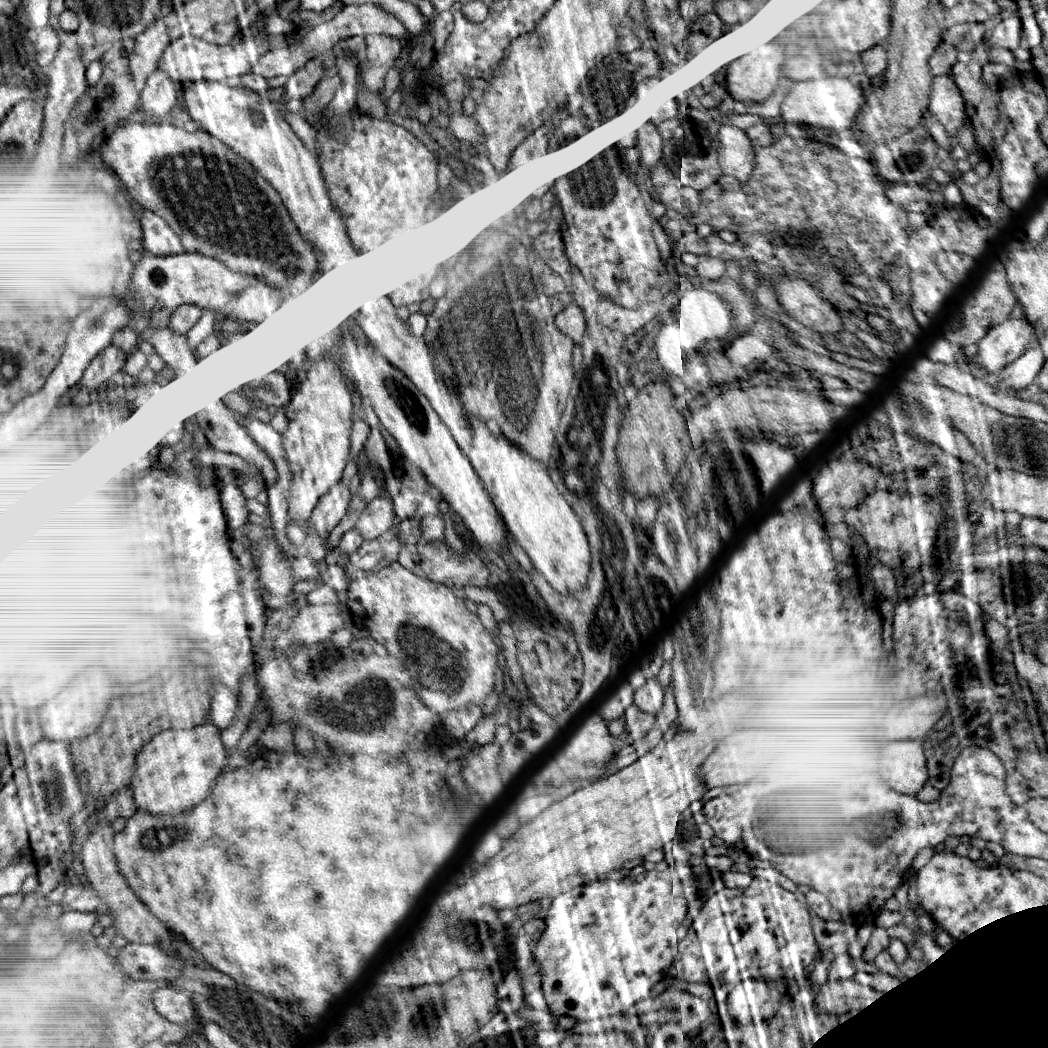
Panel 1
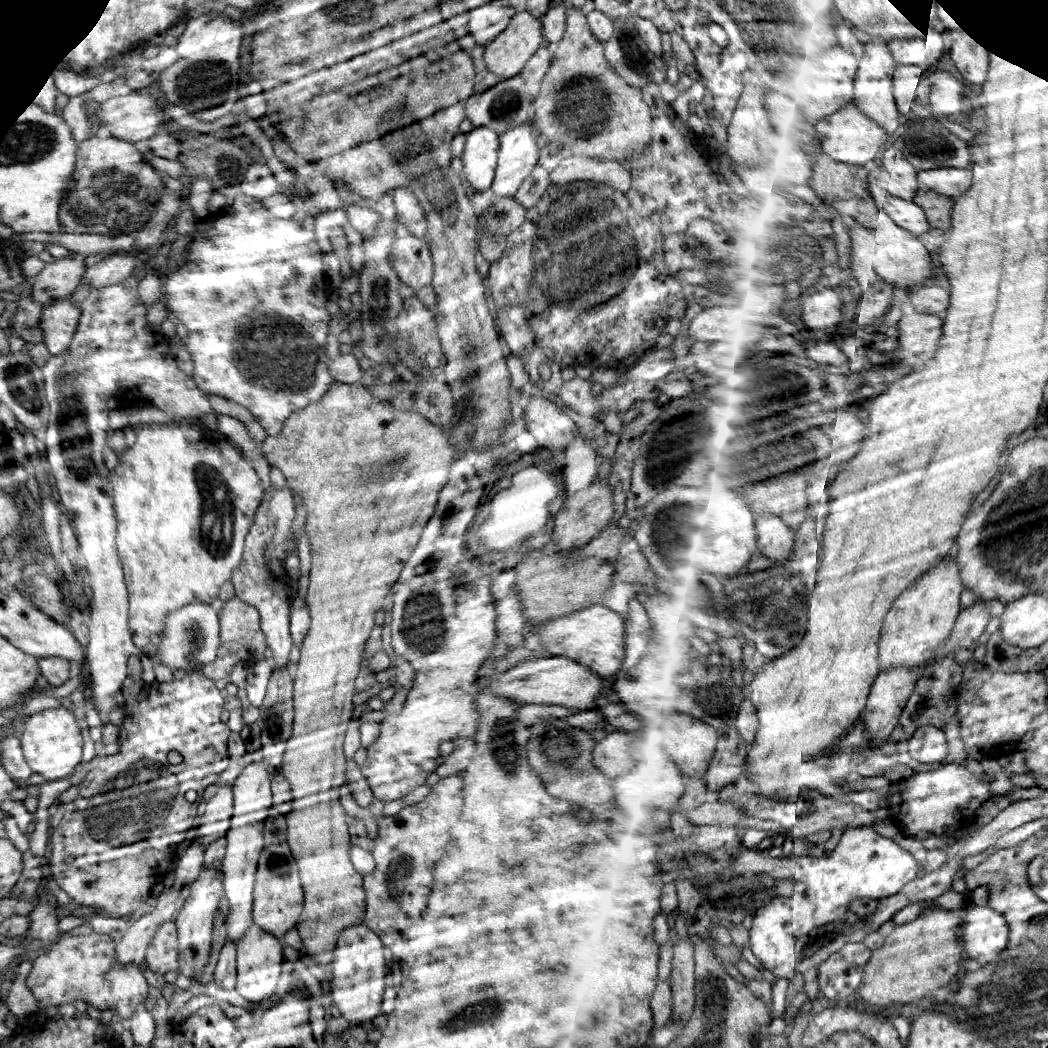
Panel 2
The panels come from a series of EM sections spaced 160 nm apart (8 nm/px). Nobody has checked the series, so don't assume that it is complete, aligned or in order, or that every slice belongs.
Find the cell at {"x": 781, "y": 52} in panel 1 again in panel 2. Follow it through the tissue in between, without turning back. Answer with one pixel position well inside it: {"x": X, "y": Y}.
{"x": 479, "y": 152}

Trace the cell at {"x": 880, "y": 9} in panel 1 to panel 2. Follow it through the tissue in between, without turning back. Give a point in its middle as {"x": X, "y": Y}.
{"x": 510, "y": 51}

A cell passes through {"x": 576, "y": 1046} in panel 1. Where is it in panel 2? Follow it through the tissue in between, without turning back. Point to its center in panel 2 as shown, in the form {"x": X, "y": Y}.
{"x": 912, "y": 960}

